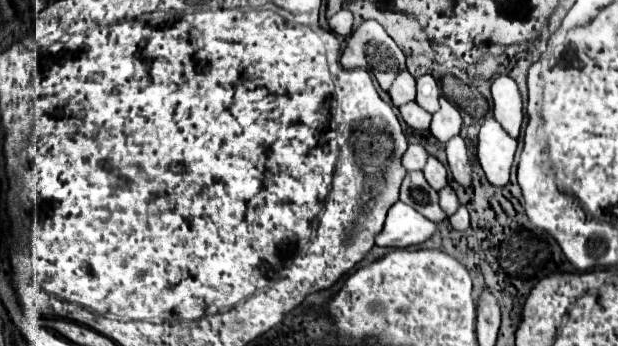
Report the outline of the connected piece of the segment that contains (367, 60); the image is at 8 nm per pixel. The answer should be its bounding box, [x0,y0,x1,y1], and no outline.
[341,20,405,92]

